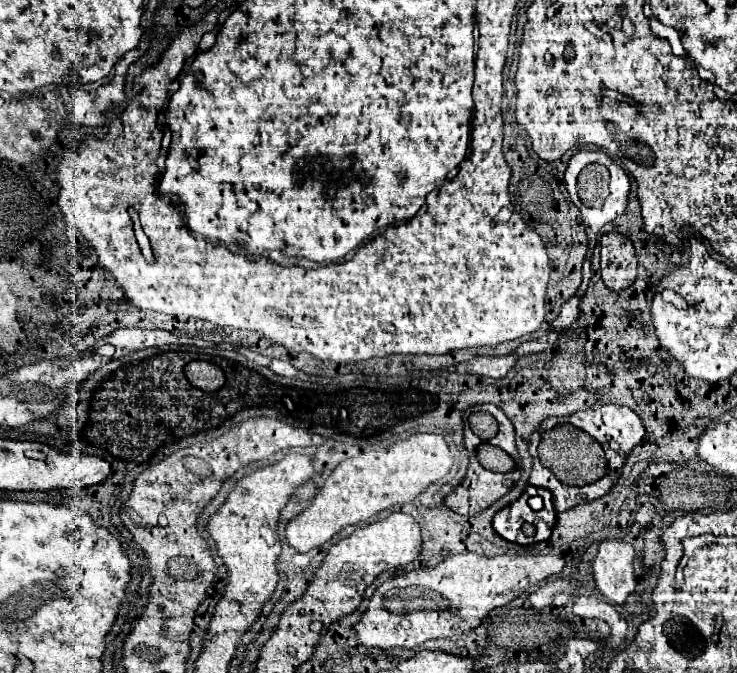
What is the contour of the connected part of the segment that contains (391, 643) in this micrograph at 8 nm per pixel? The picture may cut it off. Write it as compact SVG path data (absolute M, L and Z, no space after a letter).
M474 552L452 554L438 566L412 570L382 582L352 630L362 646L416 648L430 638L454 636L476 628L490 610L508 604L518 594L528 594L562 568L564 560L558 556L504 554L488 558Z

